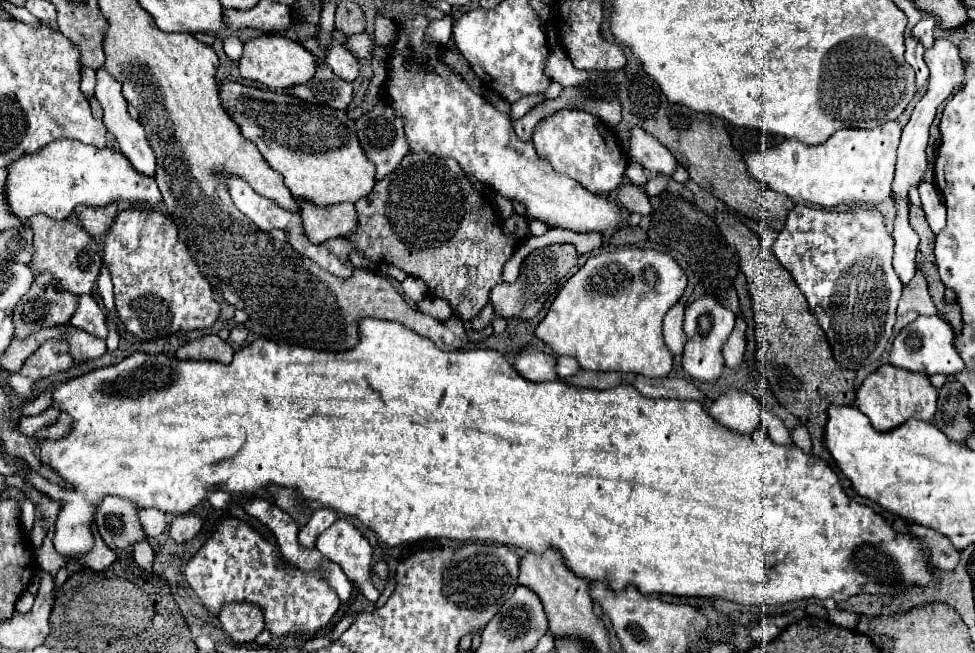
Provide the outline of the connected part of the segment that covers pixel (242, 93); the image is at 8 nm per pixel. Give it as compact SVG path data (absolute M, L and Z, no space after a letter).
M220 83L220 101L226 109L226 113L236 121L240 127L240 133L252 141L258 151L264 155L268 165L282 173L284 185L288 191L298 199L308 199L316 205L336 205L336 203L356 203L358 199L366 197L374 187L374 165L364 157L364 151L360 149L354 121L346 115L346 111L330 109L324 105L314 105L300 101L298 97L290 93L278 93L270 89L256 89L246 87L240 83Z

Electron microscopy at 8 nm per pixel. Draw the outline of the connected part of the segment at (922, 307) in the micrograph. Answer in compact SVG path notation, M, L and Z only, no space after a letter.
M916 275L908 285L904 286L900 305L897 307L897 317L909 311L917 312L919 315L937 314L937 309L928 295L927 281L922 275Z

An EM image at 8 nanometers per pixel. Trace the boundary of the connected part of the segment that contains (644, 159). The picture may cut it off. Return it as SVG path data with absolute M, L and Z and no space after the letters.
M640 127L630 129L628 157L634 163L644 165L644 169L648 169L652 173L672 175L672 171L678 165L676 159L672 157L672 153L660 141L656 141L656 137L652 137L650 133L644 133Z

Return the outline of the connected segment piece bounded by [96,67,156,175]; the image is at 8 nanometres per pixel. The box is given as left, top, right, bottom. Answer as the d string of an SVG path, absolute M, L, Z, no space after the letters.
M100 67L98 71L96 71L96 99L100 101L100 105L102 105L102 109L104 109L104 125L106 125L106 129L112 133L112 137L118 141L118 145L120 145L120 151L128 157L128 161L134 165L134 169L136 171L140 171L142 175L154 175L154 171L156 171L156 157L154 157L154 151L150 149L150 145L148 145L148 139L146 139L146 135L144 135L144 127L138 123L138 121L134 121L130 115L128 115L128 111L126 111L126 101L124 101L124 97L122 97L122 85L114 79L114 77L110 77L108 75L108 71L104 69L104 67Z

